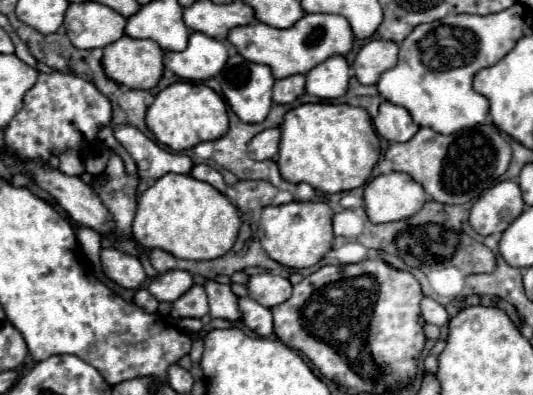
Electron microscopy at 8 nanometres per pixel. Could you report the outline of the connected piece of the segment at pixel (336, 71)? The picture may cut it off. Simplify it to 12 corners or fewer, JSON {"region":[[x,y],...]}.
{"region":[[332,55],[306,73],[306,91],[322,99],[346,93],[350,67]]}

